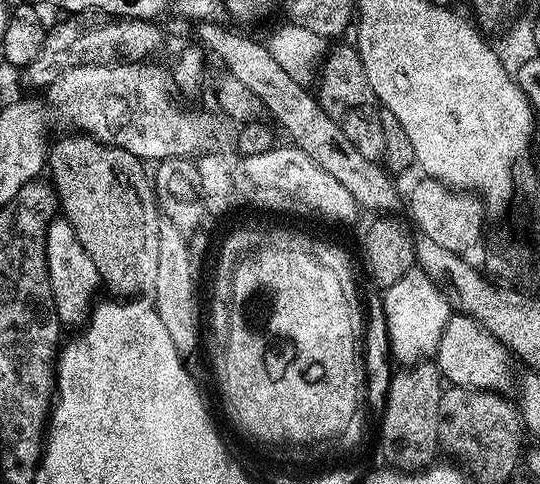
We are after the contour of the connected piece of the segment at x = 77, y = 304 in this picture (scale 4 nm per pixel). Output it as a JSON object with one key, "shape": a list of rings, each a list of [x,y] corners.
{"shape":[[[53,217],[49,220],[44,234],[44,253],[56,317],[65,328],[76,326],[79,328],[87,320],[94,306],[92,294],[95,293],[96,286],[99,288],[102,283],[98,270],[94,267],[94,262],[90,261],[89,254],[83,249],[82,242],[78,241],[74,229],[63,217]]]}

